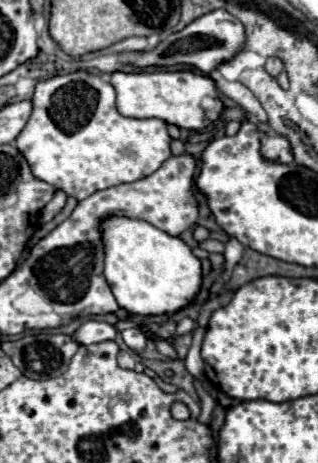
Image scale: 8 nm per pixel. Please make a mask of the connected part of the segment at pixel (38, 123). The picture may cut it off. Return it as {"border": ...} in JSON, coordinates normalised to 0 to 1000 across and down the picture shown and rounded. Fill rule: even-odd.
{"border":[[[242,151],[223,160],[167,164],[116,177],[104,207],[104,246],[66,289],[53,294],[53,320],[79,337],[97,359],[110,384],[154,393],[179,410],[198,410],[211,423],[242,432],[267,432],[286,419],[443,389],[481,376],[525,341],[538,341],[538,294],[525,289],[525,272],[494,255],[393,255],[362,233],[362,194],[343,177],[324,177],[305,160]]]}

